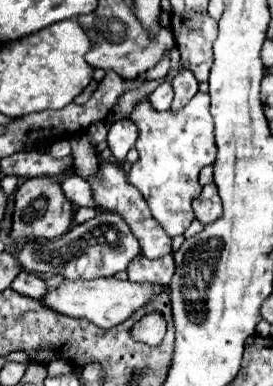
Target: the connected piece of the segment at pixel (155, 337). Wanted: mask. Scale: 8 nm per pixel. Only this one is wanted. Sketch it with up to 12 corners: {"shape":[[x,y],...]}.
{"shape":[[161,312],[145,314],[130,334],[157,346],[165,336]]}

